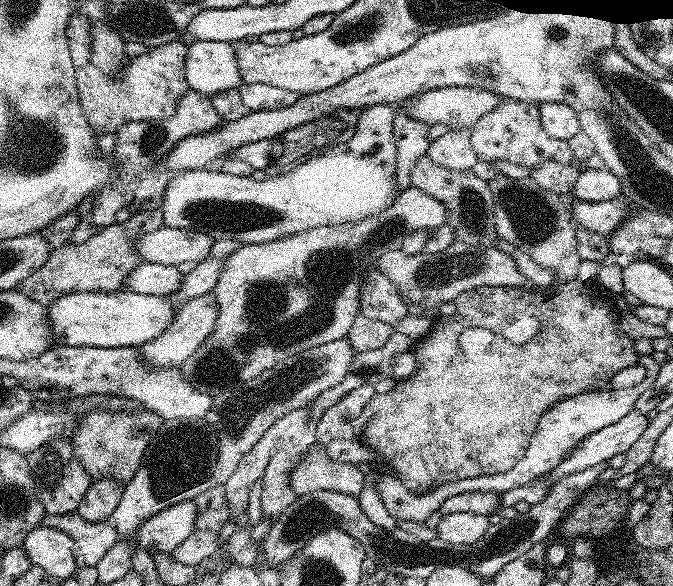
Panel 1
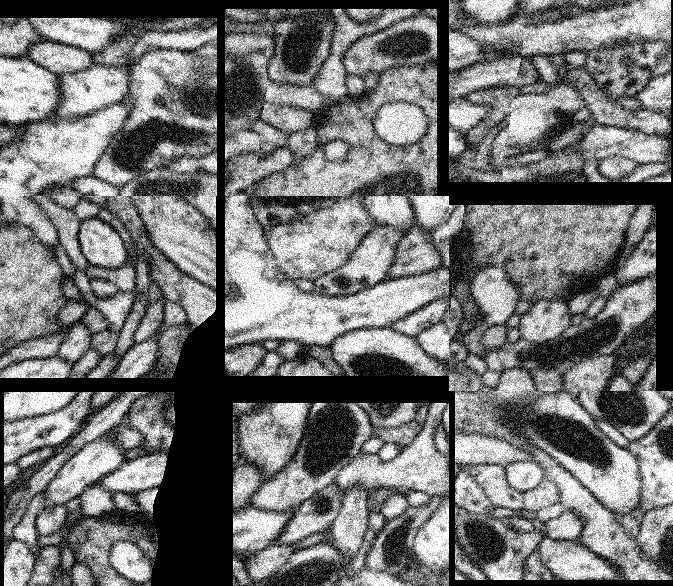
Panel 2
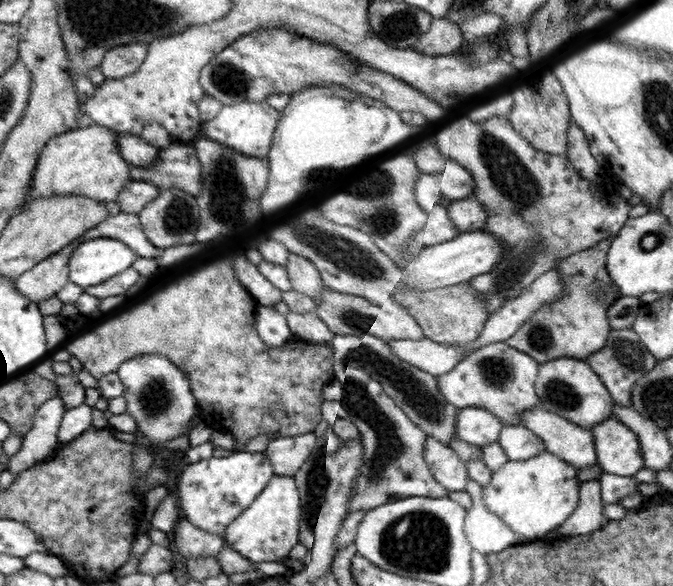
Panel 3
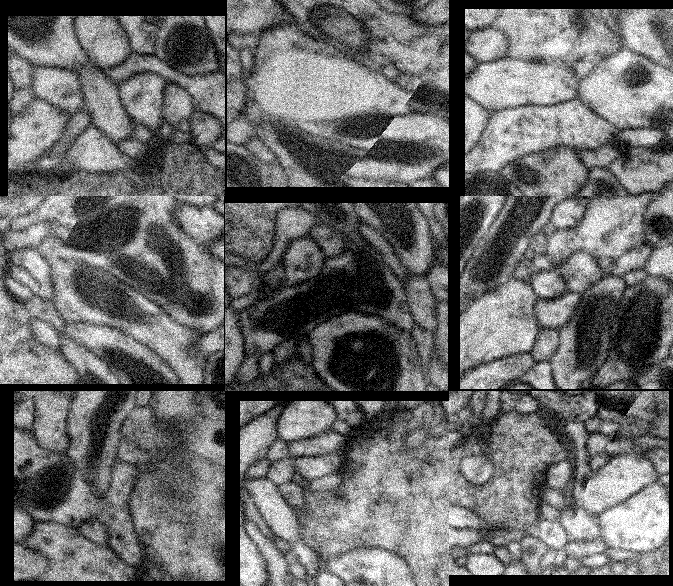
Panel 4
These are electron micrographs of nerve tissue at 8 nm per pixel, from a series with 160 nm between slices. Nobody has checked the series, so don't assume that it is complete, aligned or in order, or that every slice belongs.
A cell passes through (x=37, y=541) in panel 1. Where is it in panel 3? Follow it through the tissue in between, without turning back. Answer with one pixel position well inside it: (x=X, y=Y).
(x=616, y=451)

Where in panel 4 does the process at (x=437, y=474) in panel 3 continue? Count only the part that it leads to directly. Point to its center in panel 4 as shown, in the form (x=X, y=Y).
(x=423, y=307)

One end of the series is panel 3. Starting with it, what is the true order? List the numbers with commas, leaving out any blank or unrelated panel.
3, 4, 1, 2

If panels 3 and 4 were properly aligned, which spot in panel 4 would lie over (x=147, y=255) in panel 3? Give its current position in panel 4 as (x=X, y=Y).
(x=359, y=419)

